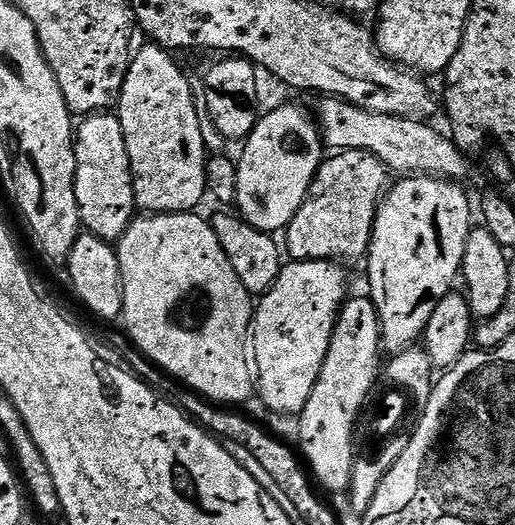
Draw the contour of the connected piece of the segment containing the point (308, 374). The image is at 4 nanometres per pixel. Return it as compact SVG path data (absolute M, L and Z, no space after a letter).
M288 261L273 288L254 307L249 346L257 375L257 398L275 414L297 416L313 396L335 321L349 294L342 269L342 265L331 262Z

